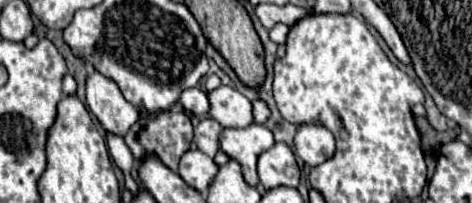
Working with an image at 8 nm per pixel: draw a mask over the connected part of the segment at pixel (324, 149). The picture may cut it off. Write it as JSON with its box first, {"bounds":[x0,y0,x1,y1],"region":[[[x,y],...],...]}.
{"bounds":[294,123,334,167],"region":[[[304,123],[294,135],[294,153],[310,167],[324,163],[324,159],[334,155],[334,135],[316,123]]]}

